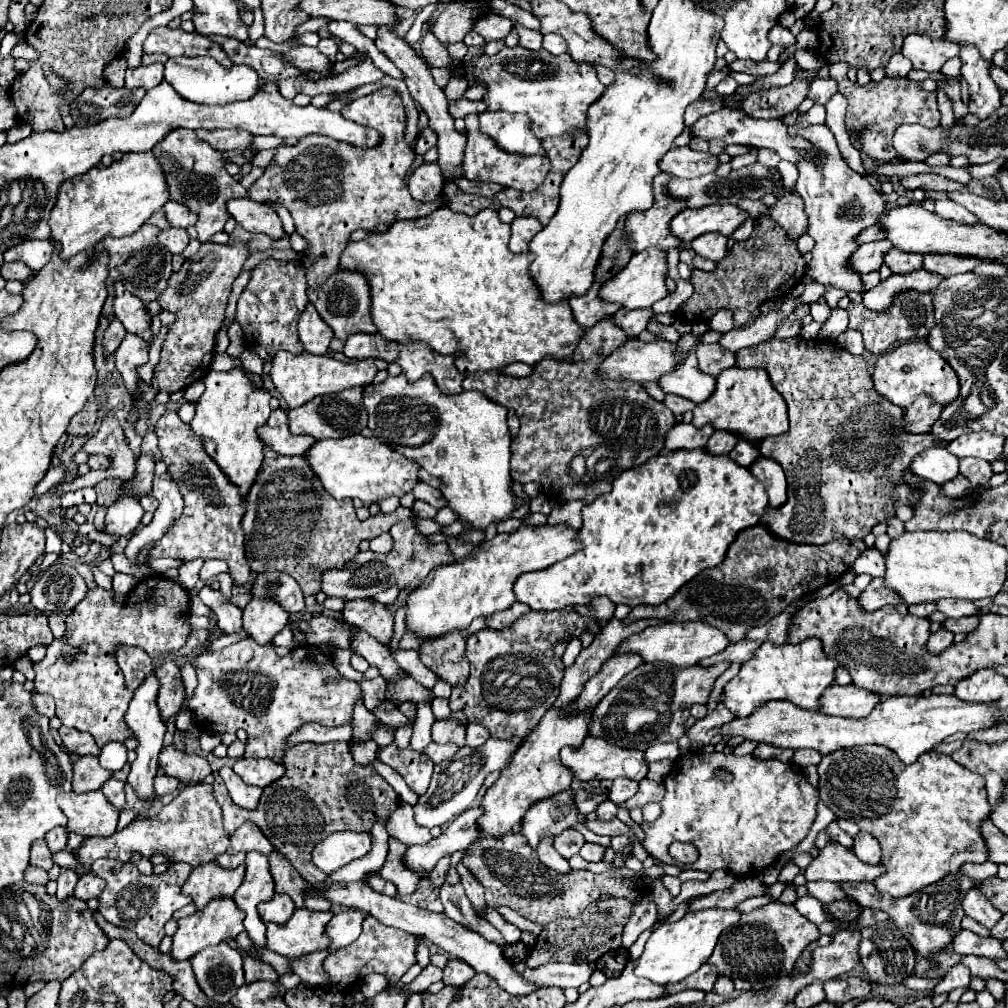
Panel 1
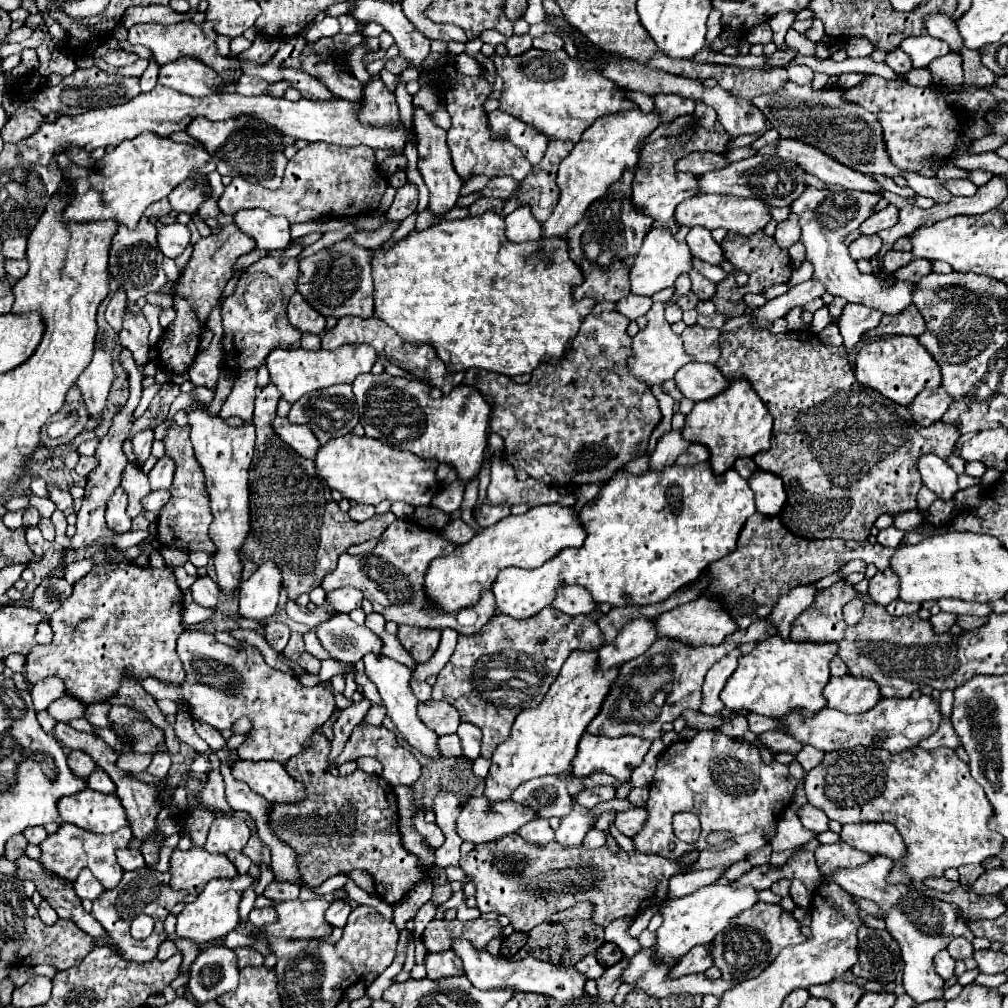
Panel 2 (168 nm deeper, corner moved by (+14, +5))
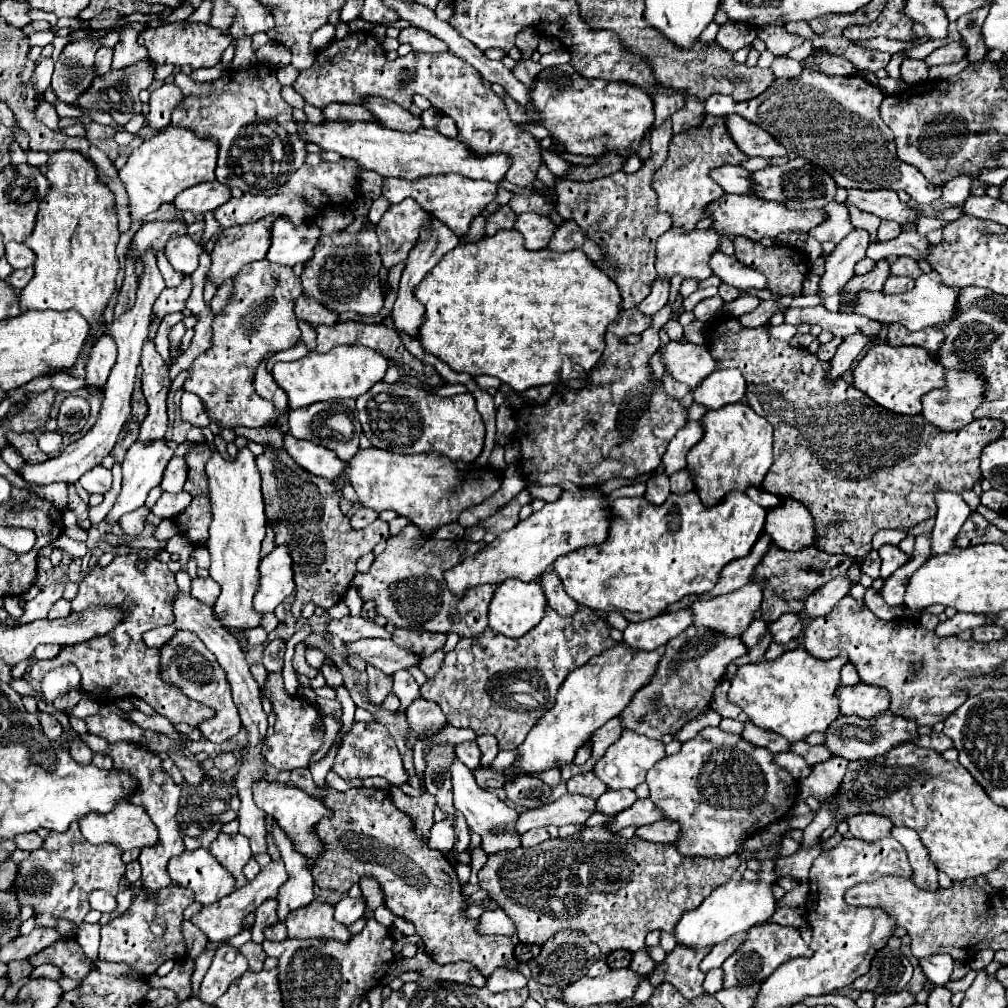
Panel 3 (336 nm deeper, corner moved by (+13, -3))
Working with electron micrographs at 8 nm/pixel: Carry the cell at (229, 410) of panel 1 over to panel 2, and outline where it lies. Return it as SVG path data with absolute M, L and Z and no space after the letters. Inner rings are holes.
M194 410L188 414L190 428L192 428L192 444L196 452L196 460L202 466L206 476L206 492L210 496L210 510L212 510L212 524L210 524L210 538L216 546L214 552L214 568L216 580L220 590L226 596L234 596L238 592L238 584L242 578L242 562L240 562L240 548L250 534L250 486L248 486L248 470L252 464L252 450L254 450L254 424L244 424L240 428L228 426L222 418L210 418L208 410Z

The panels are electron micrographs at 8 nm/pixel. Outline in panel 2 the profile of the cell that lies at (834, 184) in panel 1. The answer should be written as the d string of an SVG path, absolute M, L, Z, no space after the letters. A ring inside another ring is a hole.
M808 186L806 192L792 202L792 212L798 216L802 228L800 242L806 246L806 258L814 264L814 278L820 280L830 294L842 296L852 304L876 308L882 314L900 314L912 304L914 284L900 280L880 280L874 274L862 274L842 242L846 234L860 228L860 222L870 216L878 200L878 194L852 192L842 186L828 186L826 190Z

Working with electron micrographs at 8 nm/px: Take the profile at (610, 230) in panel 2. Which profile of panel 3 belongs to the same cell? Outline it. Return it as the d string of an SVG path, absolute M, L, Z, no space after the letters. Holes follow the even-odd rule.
M667 120L663 126L655 128L651 132L651 158L643 160L641 168L635 174L627 174L627 172L615 172L611 176L599 178L595 182L575 182L575 180L567 180L567 178L557 178L557 194L559 194L559 202L557 202L557 212L567 220L575 220L577 226L581 230L585 230L587 238L591 238L593 242L597 242L597 246L603 250L603 260L601 264L595 264L601 272L605 272L619 288L621 292L621 304L619 310L627 310L627 308L635 308L647 294L651 284L655 282L657 274L655 274L655 242L661 234L665 234L671 228L671 216L663 214L659 210L655 210L655 192L653 192L653 176L655 172L663 166L663 162L667 160L667 144L671 140L673 132L671 132L671 120Z

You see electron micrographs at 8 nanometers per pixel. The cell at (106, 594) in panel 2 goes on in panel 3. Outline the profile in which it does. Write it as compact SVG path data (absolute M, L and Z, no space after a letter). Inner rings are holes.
M137 554L127 556L115 556L115 560L109 566L95 564L91 572L81 580L79 594L71 600L71 612L87 610L89 606L109 606L109 608L125 608L123 620L105 636L95 636L87 642L75 644L75 646L63 646L61 652L51 660L37 660L29 676L33 682L41 682L47 670L75 664L81 672L81 690L89 694L95 702L117 702L119 698L137 696L145 700L149 706L153 706L159 714L163 714L173 724L185 722L193 728L199 726L201 720L211 716L211 710L207 706L187 698L183 690L179 690L173 684L167 684L161 678L161 650L149 648L143 642L143 632L153 630L157 626L173 624L173 602L175 594L179 594L179 588L175 584L175 574L167 570L167 564L149 558L149 566L145 572L137 572L135 568Z

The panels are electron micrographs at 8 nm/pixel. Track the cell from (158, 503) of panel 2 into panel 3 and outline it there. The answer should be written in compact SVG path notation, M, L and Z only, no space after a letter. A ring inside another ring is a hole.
M163 492L151 512L153 512L155 516L159 516L159 518L173 518L173 516L177 516L189 502L191 502L191 494L187 494L187 492L179 492L179 494L167 494L167 492Z

